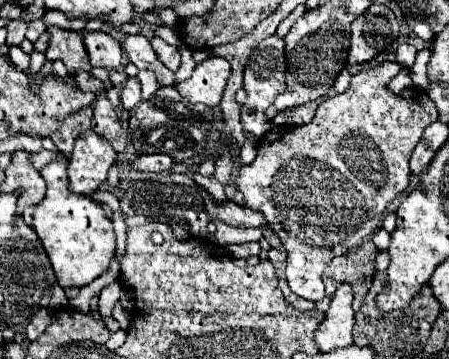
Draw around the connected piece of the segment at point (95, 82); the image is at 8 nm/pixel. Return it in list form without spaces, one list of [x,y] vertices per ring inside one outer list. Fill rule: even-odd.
[[[76,74],[74,80],[76,80],[78,86],[82,86],[82,90],[86,90],[86,92],[102,92],[102,90],[106,90],[106,84],[100,82],[98,78],[94,78],[92,74]]]

